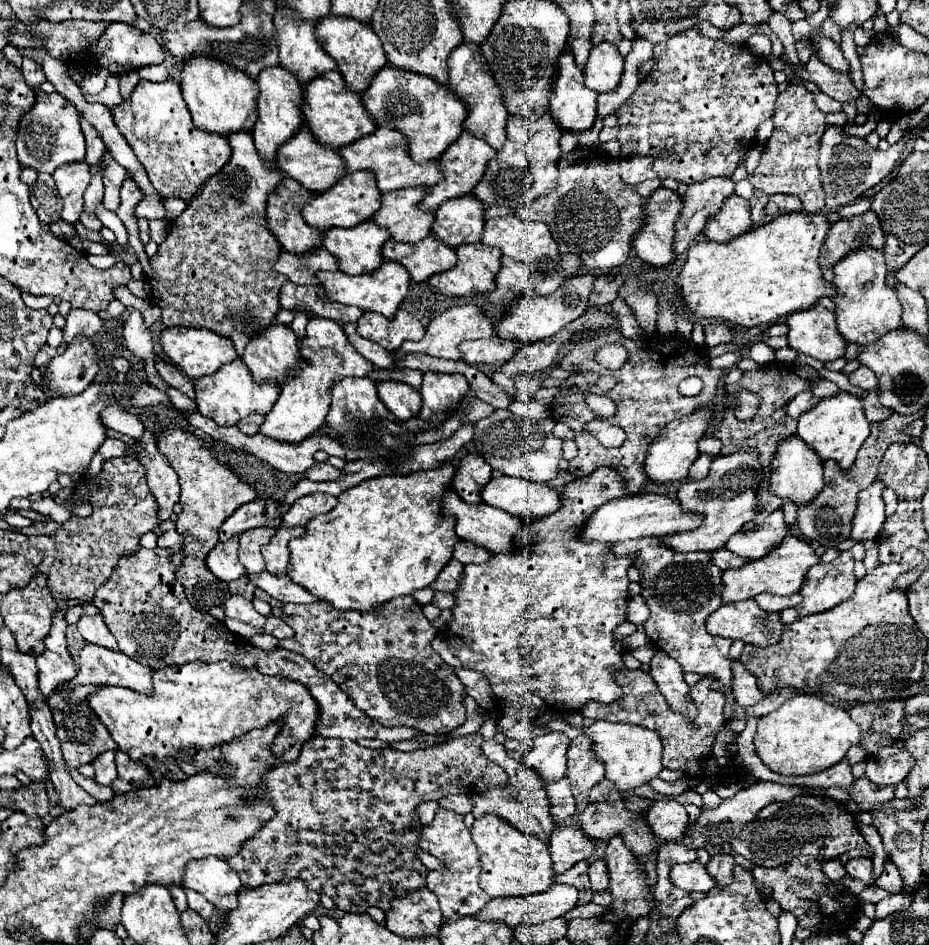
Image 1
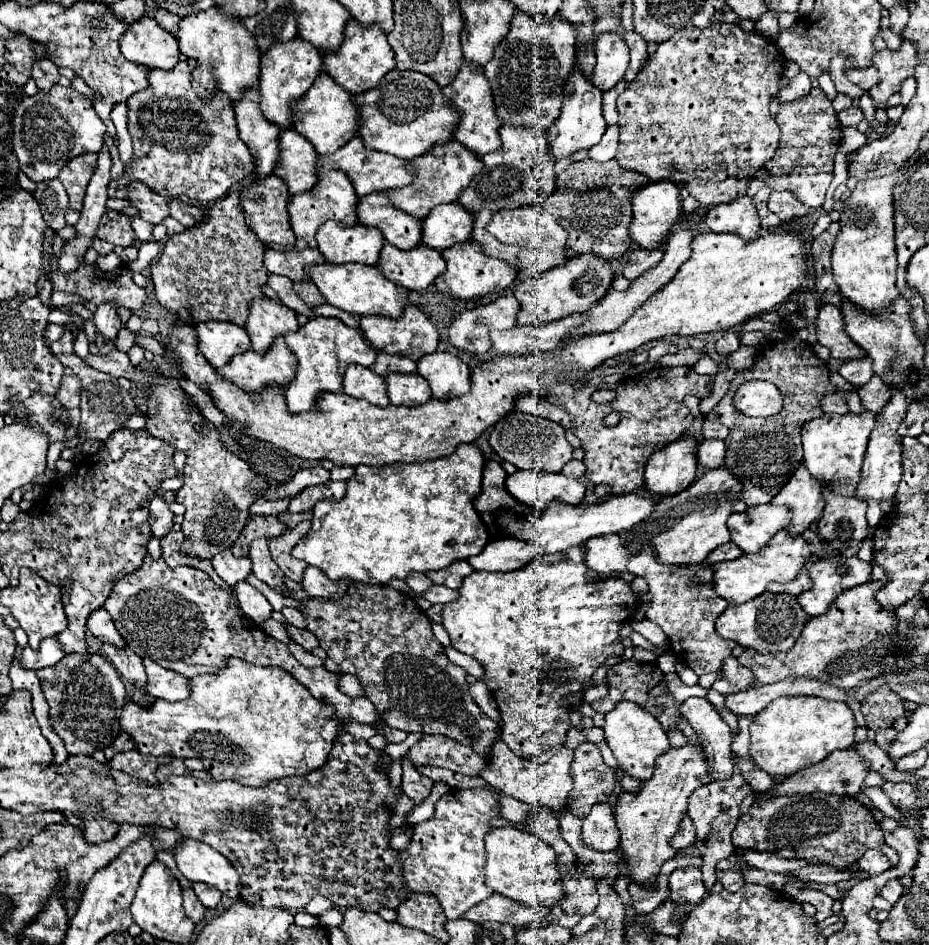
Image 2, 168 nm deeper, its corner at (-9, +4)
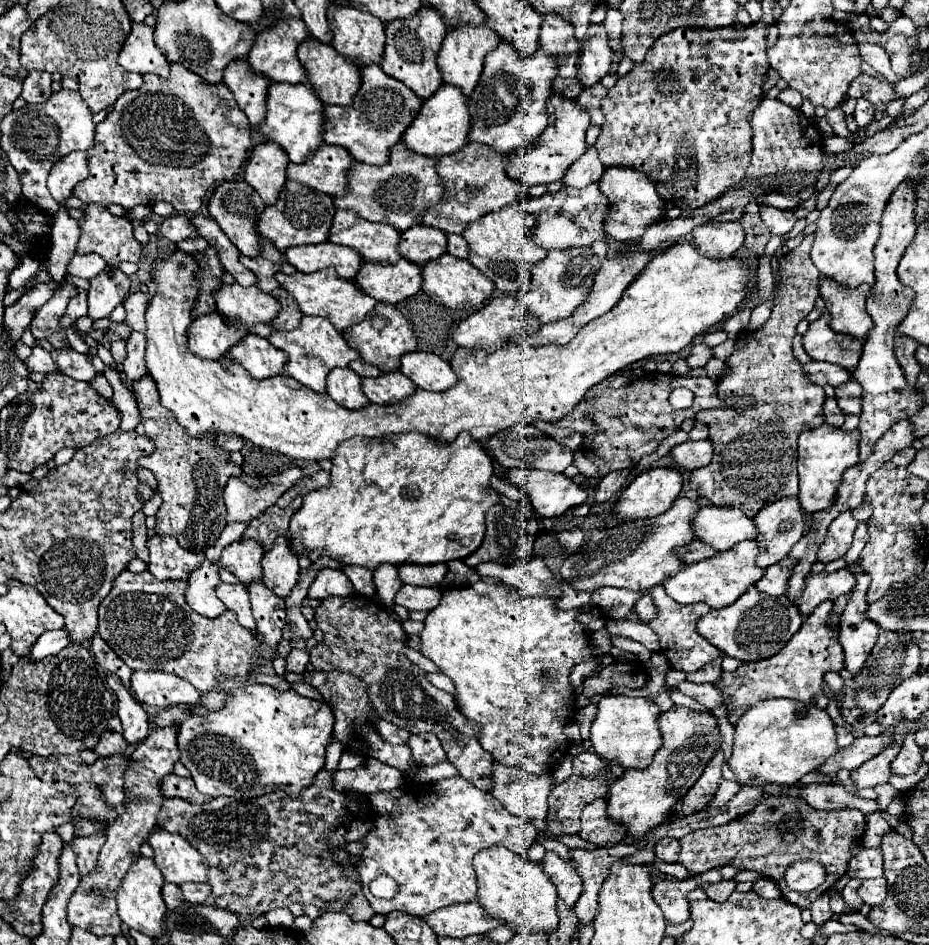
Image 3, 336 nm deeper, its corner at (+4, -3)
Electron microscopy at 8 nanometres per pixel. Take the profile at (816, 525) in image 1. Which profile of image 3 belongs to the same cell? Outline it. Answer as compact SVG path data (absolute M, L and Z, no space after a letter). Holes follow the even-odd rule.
M842 511L828 527L828 533L824 537L824 543L818 549L816 559L822 563L830 563L842 555L846 555L846 551L852 545L852 535L856 531L858 521L852 517L852 511Z

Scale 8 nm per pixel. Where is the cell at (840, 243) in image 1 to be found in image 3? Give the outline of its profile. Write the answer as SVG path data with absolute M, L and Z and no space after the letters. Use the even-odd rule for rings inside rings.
M806 235L804 241L780 261L780 285L770 319L760 329L738 337L736 349L726 361L728 373L718 381L720 397L750 395L756 399L756 405L738 415L734 415L732 409L696 415L696 421L706 423L710 429L714 461L708 467L692 471L690 487L714 505L738 507L748 517L754 517L766 503L798 493L796 439L802 431L824 423L824 389L806 377L802 363L792 355L796 325L814 309L820 297L820 273L810 261L812 243L814 235Z

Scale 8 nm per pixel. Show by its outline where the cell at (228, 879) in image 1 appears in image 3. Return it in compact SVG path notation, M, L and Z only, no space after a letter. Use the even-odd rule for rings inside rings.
M156 829L148 843L154 849L154 863L162 871L164 881L174 885L208 883L210 867L184 837Z

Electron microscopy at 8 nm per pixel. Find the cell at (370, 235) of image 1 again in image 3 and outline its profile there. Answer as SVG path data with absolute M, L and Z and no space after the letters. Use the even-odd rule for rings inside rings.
M324 241L318 245L290 247L284 255L288 263L292 263L302 273L314 273L326 267L334 267L338 277L350 279L350 281L356 277L362 265L362 257L358 257L356 249L336 245L332 241Z

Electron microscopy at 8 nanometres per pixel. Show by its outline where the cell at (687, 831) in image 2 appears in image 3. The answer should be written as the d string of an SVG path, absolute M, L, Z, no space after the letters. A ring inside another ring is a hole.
M664 837L664 839L656 841L654 853L656 853L656 857L658 857L660 861L676 863L676 861L678 861L678 857L680 857L680 841L678 841L678 839Z

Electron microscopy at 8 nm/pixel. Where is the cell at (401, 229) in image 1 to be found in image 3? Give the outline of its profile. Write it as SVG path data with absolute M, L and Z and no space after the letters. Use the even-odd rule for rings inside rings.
M338 209L328 241L354 247L366 261L394 265L400 259L400 231L388 223L370 223L352 209Z

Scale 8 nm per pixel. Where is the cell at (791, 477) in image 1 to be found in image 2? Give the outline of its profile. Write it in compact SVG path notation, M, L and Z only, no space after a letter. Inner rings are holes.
M801 464L799 470L791 476L791 480L783 486L783 490L771 500L773 506L783 504L791 510L793 518L785 528L791 536L801 536L813 520L817 520L823 512L823 484L819 480L811 480L809 470Z

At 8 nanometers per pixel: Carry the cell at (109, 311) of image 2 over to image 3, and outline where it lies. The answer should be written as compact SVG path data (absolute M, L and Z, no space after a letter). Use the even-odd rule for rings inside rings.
M110 265L104 267L94 279L90 279L88 317L94 321L110 317L114 307L124 303L128 293L130 293L130 279Z

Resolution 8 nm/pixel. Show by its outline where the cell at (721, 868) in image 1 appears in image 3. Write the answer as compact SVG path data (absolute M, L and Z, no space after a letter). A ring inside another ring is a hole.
M730 879L730 881L718 881L718 883L702 883L700 887L706 891L706 895L708 895L710 899L722 903L722 901L726 901L726 899L730 897L730 893L736 889L736 881Z

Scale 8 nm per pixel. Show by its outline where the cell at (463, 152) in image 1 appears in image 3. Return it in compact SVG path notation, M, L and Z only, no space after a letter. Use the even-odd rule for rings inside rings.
M396 143L390 153L392 159L382 167L372 167L366 163L352 165L348 175L350 191L348 195L334 199L334 205L342 209L354 209L366 221L390 223L398 231L406 231L412 225L418 225L422 213L442 197L442 179L436 171L438 159L414 153L404 143Z

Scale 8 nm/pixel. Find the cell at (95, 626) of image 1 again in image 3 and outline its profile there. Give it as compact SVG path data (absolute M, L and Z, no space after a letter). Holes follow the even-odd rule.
M114 673L108 675L108 687L114 691L114 695L118 699L118 717L122 721L124 739L128 743L138 743L140 739L144 739L148 735L148 729L150 729L146 711L134 699L134 695L130 691L126 691L122 681L118 677L114 677Z

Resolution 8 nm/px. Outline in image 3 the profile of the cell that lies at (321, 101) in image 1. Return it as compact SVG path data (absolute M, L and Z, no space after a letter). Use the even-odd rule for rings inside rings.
M310 83L300 85L270 85L266 101L266 119L260 125L262 133L278 143L292 163L302 163L314 157L318 145L324 143L324 103L318 99L318 93Z

